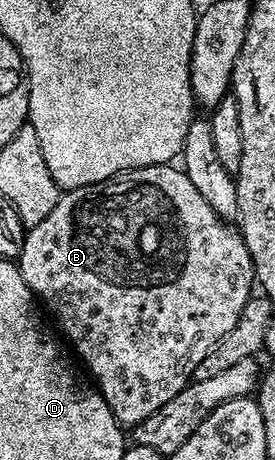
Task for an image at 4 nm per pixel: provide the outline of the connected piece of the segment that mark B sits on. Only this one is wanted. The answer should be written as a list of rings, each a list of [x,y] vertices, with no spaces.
[[[176,164],[124,170],[101,182],[63,191],[54,210],[25,233],[18,265],[33,295],[56,313],[56,318],[64,329],[63,337],[66,342],[68,337],[67,345],[75,351],[78,358],[80,353],[79,361],[88,365],[88,370],[92,373],[91,381],[106,400],[116,421],[124,428],[137,426],[139,422],[146,420],[146,416],[158,412],[162,404],[174,400],[174,396],[178,396],[178,392],[188,386],[192,381],[194,368],[198,368],[198,364],[206,360],[206,352],[210,352],[210,348],[214,348],[214,344],[218,344],[218,340],[222,340],[222,336],[226,336],[226,332],[230,332],[230,328],[238,324],[238,316],[242,316],[242,308],[246,308],[249,298],[253,297],[252,286],[256,282],[256,267],[252,265],[252,257],[239,229],[231,221],[216,215],[214,208],[206,204],[202,192],[198,192],[198,188],[190,184],[190,176],[186,176]]]

